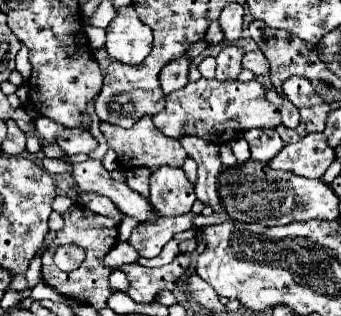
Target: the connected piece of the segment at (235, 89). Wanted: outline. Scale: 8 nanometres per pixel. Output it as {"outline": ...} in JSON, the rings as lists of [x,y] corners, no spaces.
{"outline":[[[200,78],[198,82],[188,82],[184,88],[174,90],[166,96],[166,108],[152,116],[154,126],[170,138],[198,136],[206,142],[228,144],[250,128],[276,128],[281,123],[278,108],[266,100],[266,90],[258,80],[252,82],[218,82]]]}

